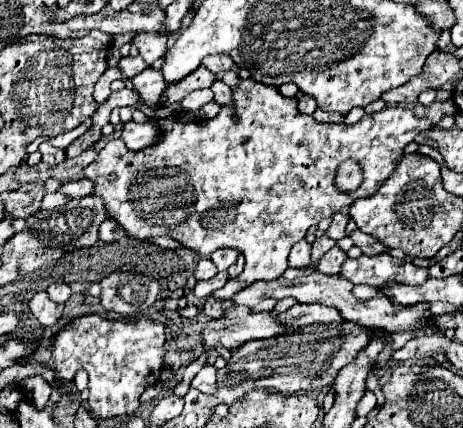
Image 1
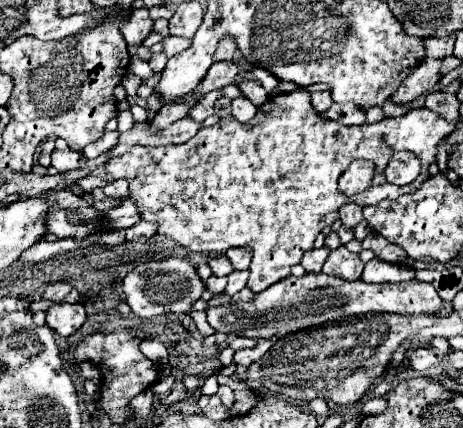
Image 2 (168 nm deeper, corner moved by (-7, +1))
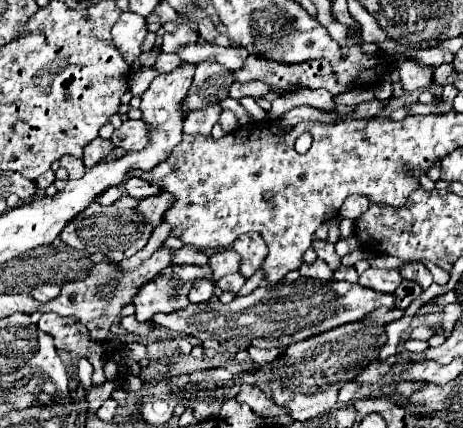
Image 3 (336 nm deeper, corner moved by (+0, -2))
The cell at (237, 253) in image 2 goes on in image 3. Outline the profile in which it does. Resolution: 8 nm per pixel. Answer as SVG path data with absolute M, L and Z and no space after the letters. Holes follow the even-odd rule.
M251 233L251 235L241 235L235 243L233 249L241 255L241 275L245 279L249 279L265 261L267 255L267 247L265 241L261 239L259 233Z

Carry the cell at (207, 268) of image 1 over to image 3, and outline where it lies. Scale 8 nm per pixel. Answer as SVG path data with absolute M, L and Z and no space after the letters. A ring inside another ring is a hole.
M229 247L229 249L221 249L211 253L209 257L209 267L213 269L213 277L215 281L229 275L229 273L239 273L241 267L241 257Z

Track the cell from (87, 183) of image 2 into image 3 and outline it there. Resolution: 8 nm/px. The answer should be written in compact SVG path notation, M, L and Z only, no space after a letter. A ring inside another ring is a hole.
M111 187L105 193L102 193L95 202L102 205L112 205L116 200L122 196L122 192L117 187Z

